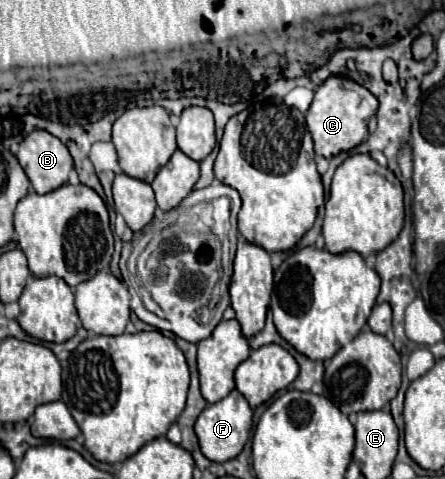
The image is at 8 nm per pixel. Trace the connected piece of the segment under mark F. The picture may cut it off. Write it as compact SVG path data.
M231 390L223 400L209 404L197 418L195 422L195 434L199 438L201 444L201 452L213 460L213 462L227 462L231 458L235 458L251 432L253 426L253 408L249 406L249 402L245 400L245 396L239 390Z

